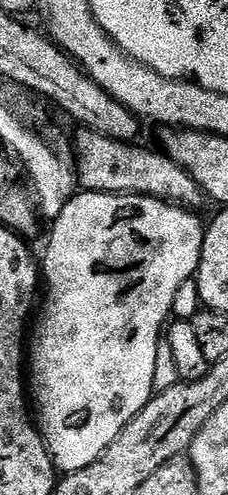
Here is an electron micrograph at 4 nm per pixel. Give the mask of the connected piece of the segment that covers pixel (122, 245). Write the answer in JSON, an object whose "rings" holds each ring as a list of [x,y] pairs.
{"rings":[[[79,192],[70,198],[70,201],[60,211],[58,217],[53,218],[50,229],[50,238],[46,241],[46,250],[43,251],[42,257],[40,253],[40,277],[44,282],[44,300],[40,305],[40,312],[37,314],[36,320],[32,325],[32,336],[28,341],[28,397],[32,402],[32,413],[36,418],[38,432],[42,435],[42,441],[46,444],[46,450],[50,452],[50,458],[54,460],[55,469],[63,474],[72,471],[80,471],[80,467],[88,467],[88,463],[92,463],[96,459],[100,459],[100,455],[110,446],[112,439],[116,439],[116,435],[120,435],[120,431],[127,425],[130,420],[150,402],[154,396],[154,376],[156,375],[156,347],[158,342],[163,340],[164,330],[167,328],[168,322],[171,320],[174,308],[172,307],[172,299],[176,299],[176,291],[180,291],[180,286],[188,280],[191,280],[198,272],[198,264],[200,263],[200,247],[202,246],[202,234],[204,232],[204,221],[198,218],[197,212],[183,209],[180,205],[171,205],[169,201],[161,201],[155,197],[145,197],[144,195],[136,195],[135,193],[87,193]]]}

